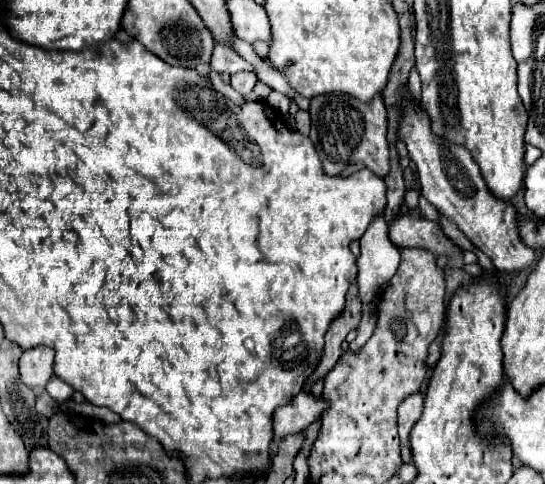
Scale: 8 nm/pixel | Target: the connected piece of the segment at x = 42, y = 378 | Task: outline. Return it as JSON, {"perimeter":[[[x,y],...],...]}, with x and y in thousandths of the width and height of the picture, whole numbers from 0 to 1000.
{"perimeter":[[[72,715],[46,723],[35,744],[39,785],[57,802],[83,802],[97,777],[97,723],[90,715]]]}

